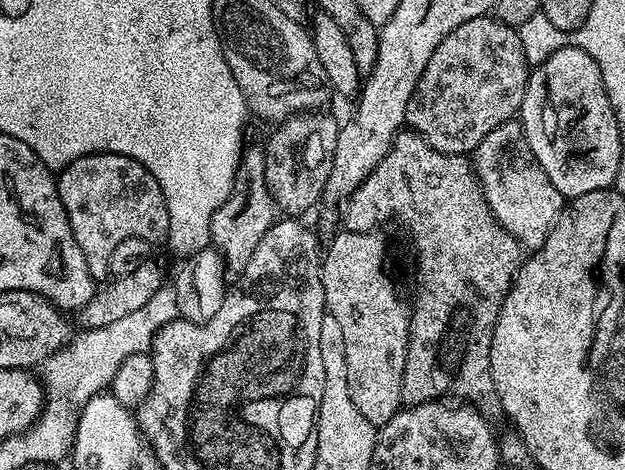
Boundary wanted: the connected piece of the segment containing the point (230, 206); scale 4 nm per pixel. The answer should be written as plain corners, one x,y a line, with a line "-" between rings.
249,144
240,154
240,167
236,172
236,178
226,203
222,203
218,211
214,211
211,244
224,258
229,274
238,275
244,270
246,263
250,263
250,255
254,255
254,247
262,243
266,231
277,220
276,200
268,189
264,178
265,171
263,148
259,144

